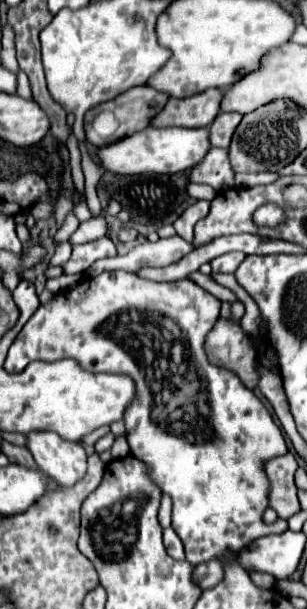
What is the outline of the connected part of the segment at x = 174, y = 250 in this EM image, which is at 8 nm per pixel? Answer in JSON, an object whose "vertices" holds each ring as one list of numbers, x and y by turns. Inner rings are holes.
{"vertices":[[170,236,166,240,158,242,140,242,134,246,126,256,116,256,116,258,104,258,92,264,88,270,90,276,96,276,106,270,126,270,126,272,136,272,140,266,170,266,190,254,194,246,186,242,180,236]]}

